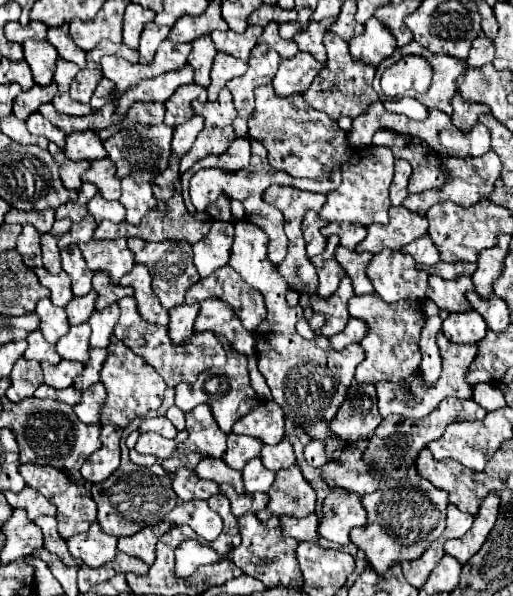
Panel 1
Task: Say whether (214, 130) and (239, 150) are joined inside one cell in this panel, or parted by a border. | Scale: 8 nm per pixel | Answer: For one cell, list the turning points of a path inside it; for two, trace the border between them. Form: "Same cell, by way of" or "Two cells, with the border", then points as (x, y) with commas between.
Two cells, with the border (194, 165), (210, 155), (218, 156), (219, 154), (224, 154), (229, 149), (231, 142), (238, 137)

